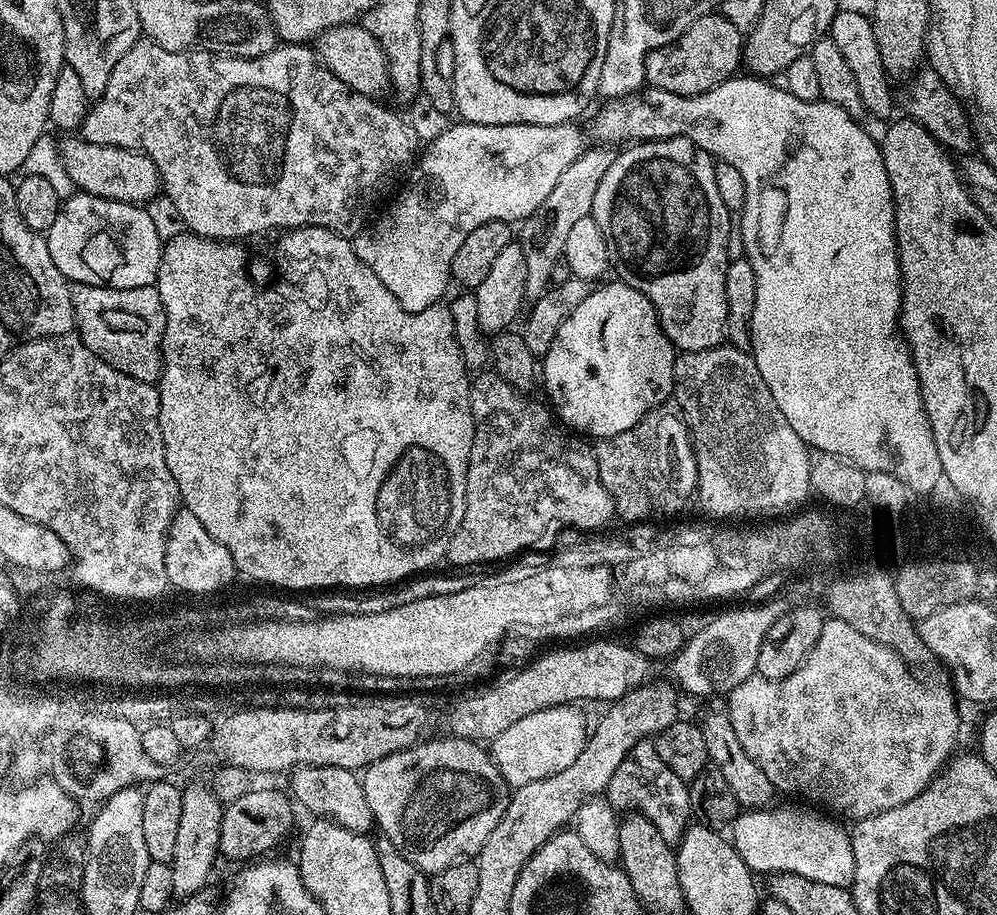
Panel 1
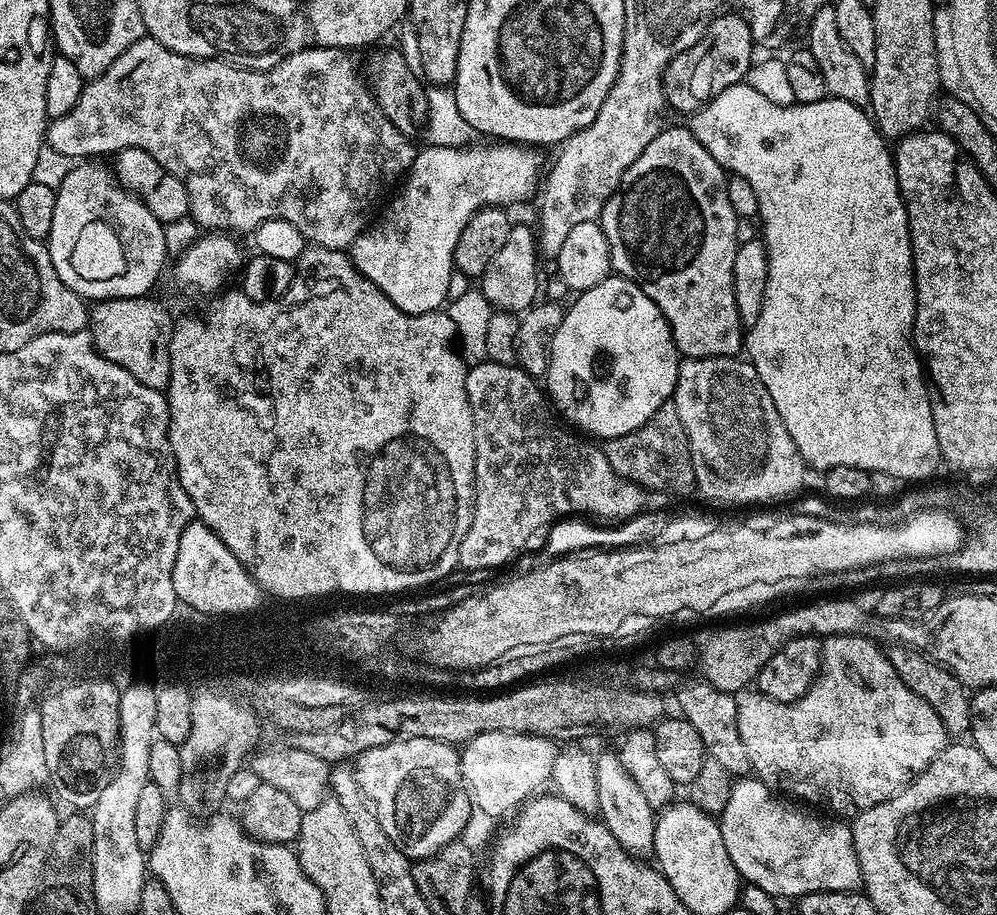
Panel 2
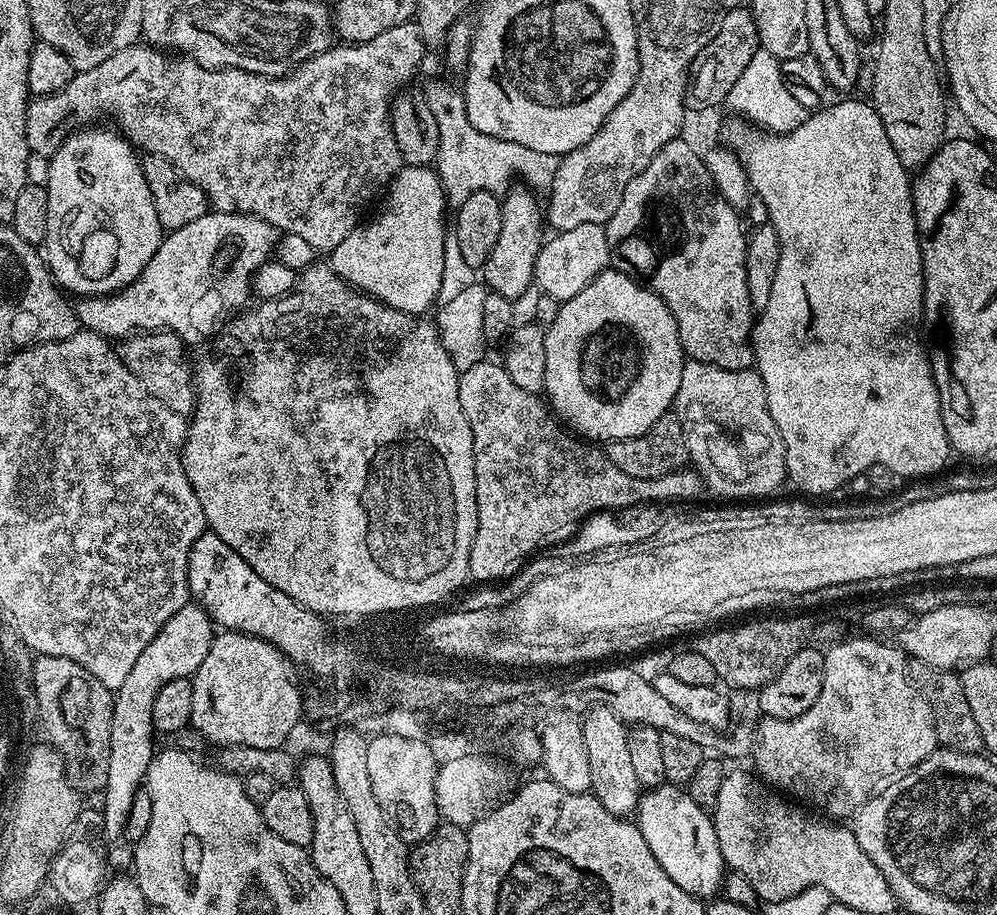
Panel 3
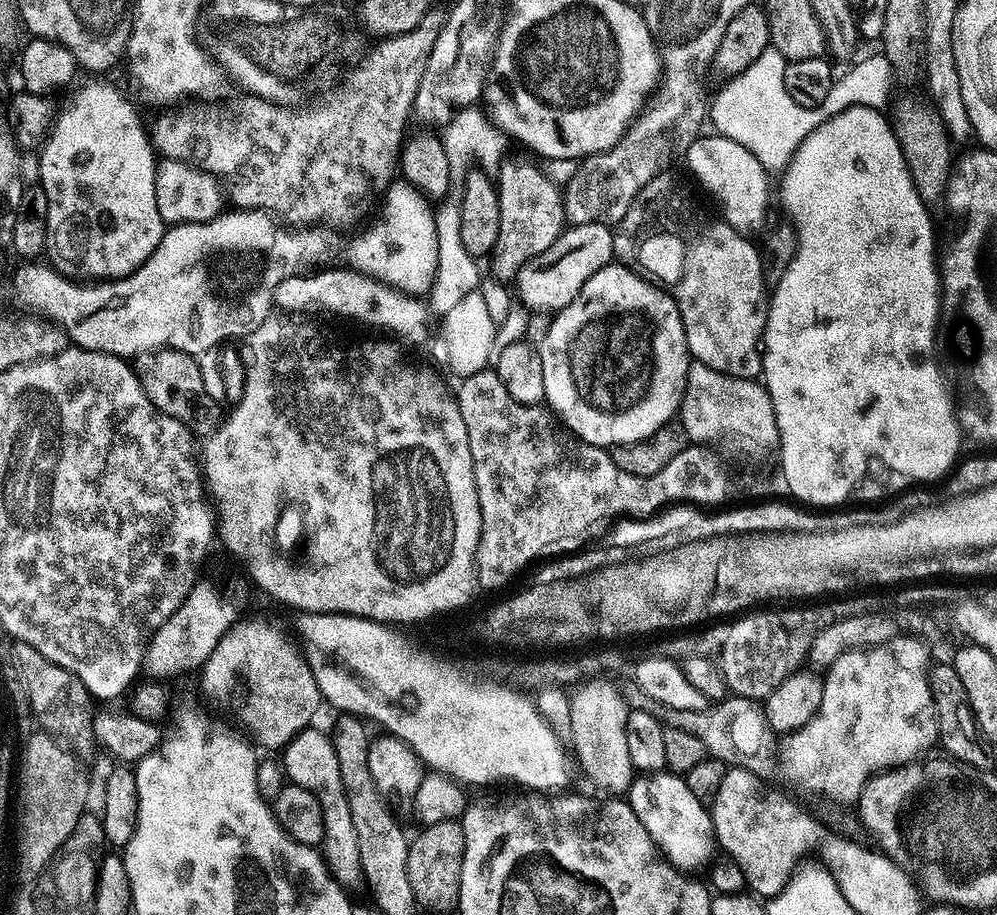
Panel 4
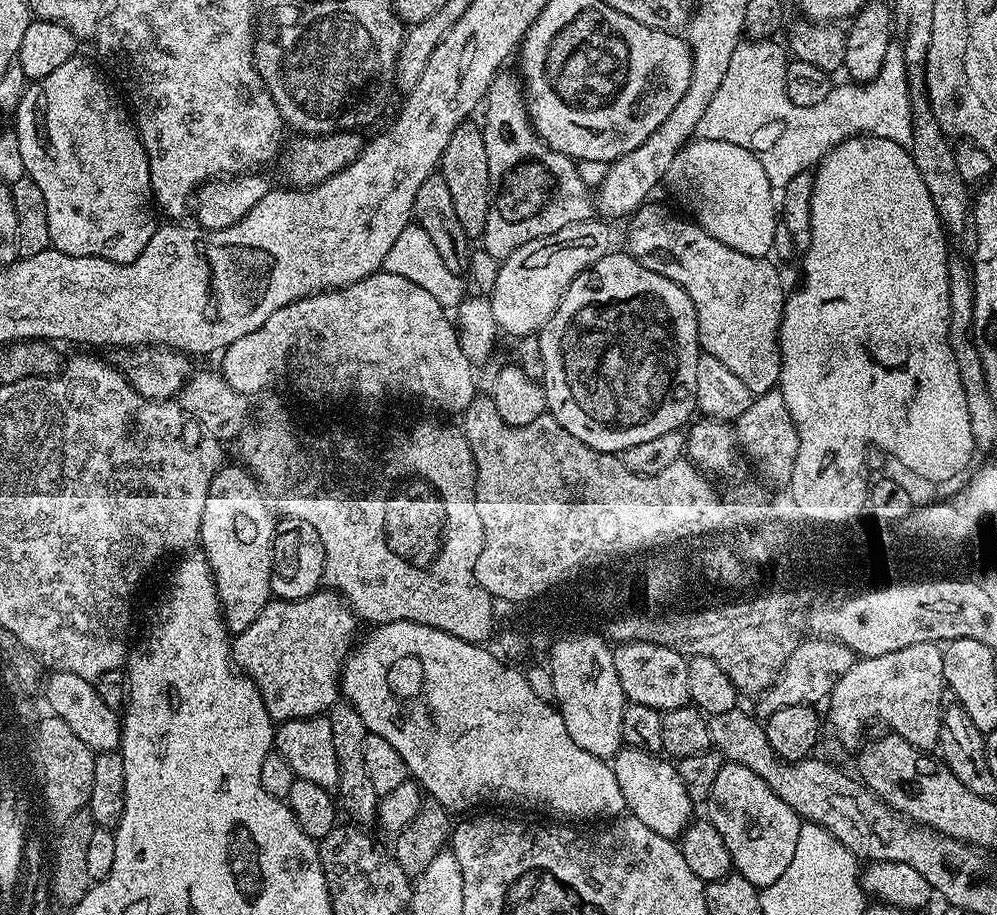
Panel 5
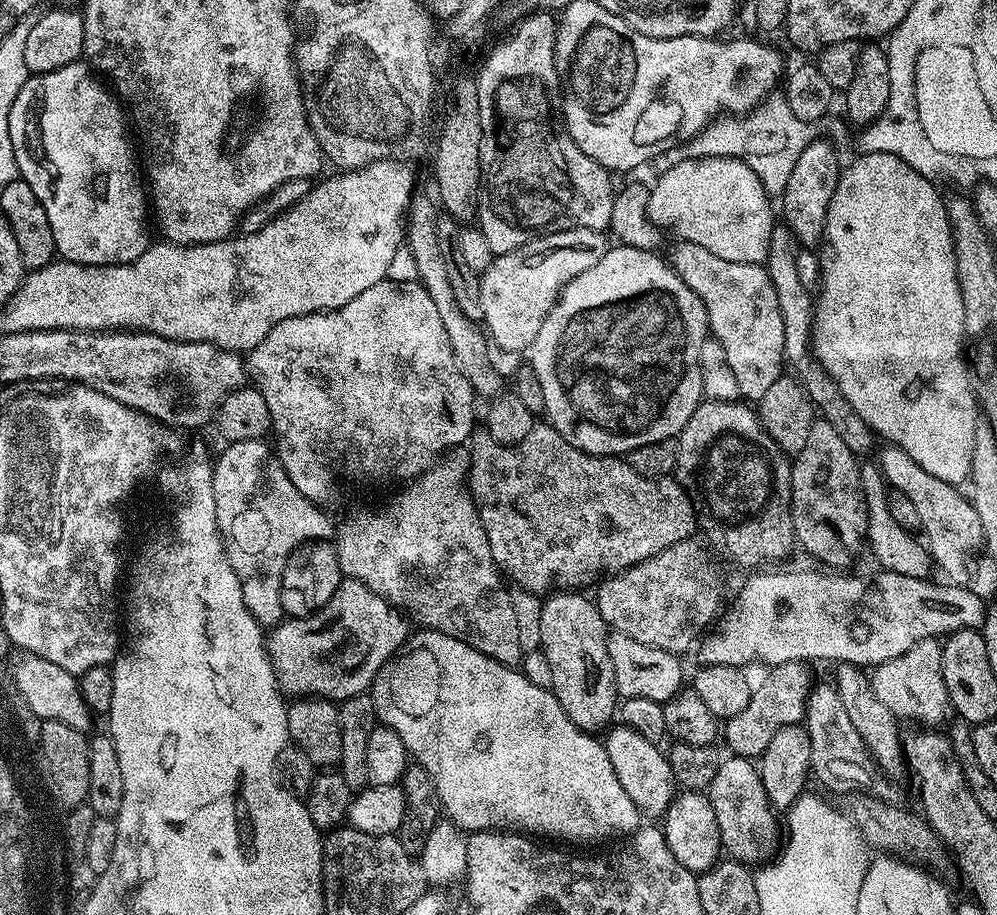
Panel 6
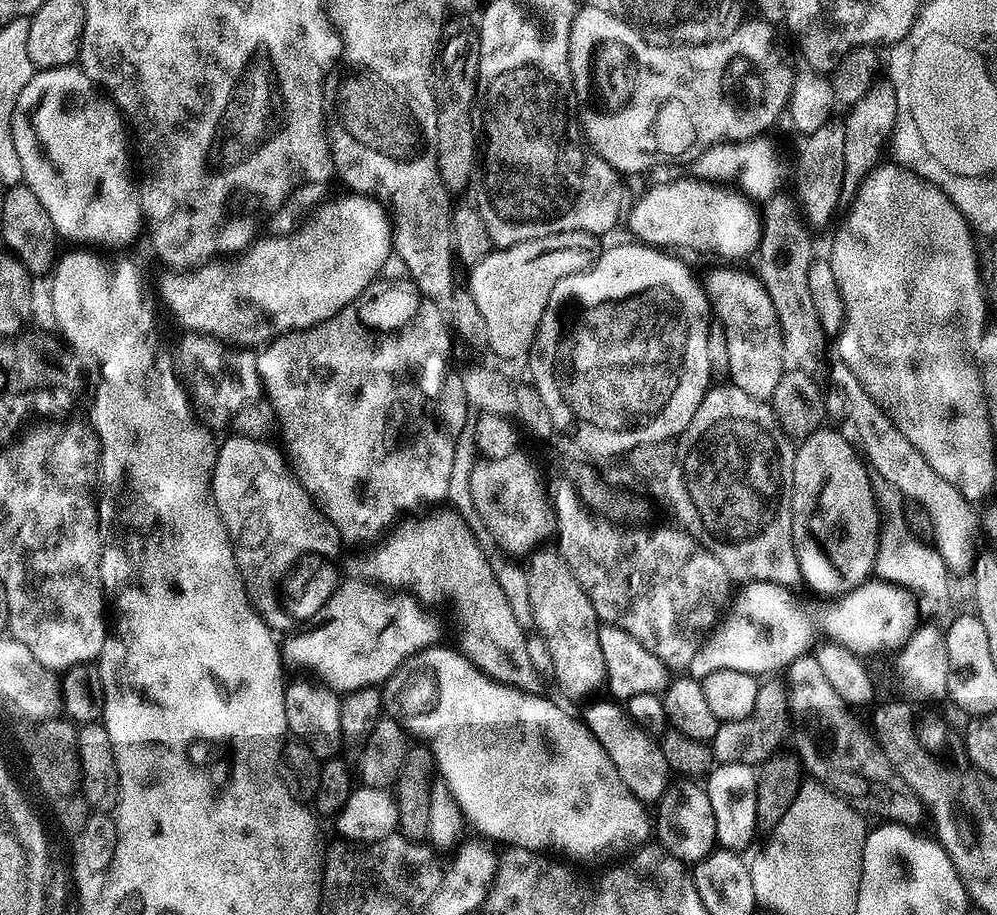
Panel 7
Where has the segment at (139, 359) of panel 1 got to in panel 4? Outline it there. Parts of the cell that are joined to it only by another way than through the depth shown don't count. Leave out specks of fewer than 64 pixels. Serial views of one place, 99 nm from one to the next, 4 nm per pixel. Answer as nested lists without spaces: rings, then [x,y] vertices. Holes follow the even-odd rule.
[[[158,348],[155,352],[145,355],[138,364],[138,375],[142,390],[154,402],[159,412],[173,416],[181,423],[188,425],[197,437],[207,438],[220,427],[222,423],[221,401],[208,393],[204,385],[204,372],[200,369],[201,361],[195,356],[173,348]]]

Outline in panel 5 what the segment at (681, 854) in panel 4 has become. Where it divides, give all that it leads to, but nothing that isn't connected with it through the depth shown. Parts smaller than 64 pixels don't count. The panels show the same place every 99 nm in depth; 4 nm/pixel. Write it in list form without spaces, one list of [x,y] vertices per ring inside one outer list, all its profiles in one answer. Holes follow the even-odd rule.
[[[627,746],[621,747],[610,763],[614,778],[618,778],[618,786],[622,790],[625,809],[636,816],[638,822],[650,826],[654,834],[679,837],[693,819],[694,802],[690,794],[686,794],[686,786],[682,786],[676,764],[663,755]]]

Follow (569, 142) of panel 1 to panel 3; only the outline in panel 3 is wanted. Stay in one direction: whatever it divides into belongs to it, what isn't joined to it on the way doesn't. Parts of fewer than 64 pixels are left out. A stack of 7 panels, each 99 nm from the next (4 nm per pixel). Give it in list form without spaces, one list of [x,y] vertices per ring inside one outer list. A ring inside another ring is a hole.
[[[407,165],[396,173],[386,189],[388,201],[377,214],[376,220],[369,219],[354,229],[330,253],[330,266],[353,288],[366,296],[372,296],[382,304],[388,304],[399,312],[424,314],[428,307],[437,303],[442,286],[444,237],[444,210],[446,201],[443,182],[431,167]]]

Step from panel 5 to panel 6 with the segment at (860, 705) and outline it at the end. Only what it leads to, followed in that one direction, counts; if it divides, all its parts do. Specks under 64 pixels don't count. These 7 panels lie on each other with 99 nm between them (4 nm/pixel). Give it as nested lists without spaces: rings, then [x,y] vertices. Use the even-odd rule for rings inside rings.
[[[939,639],[923,640],[915,644],[910,650],[906,650],[906,654],[902,654],[898,658],[894,658],[885,664],[875,665],[874,671],[870,676],[872,689],[876,697],[892,711],[893,716],[899,718],[901,721],[917,720],[920,723],[917,725],[920,726],[939,725],[936,723],[943,718],[944,711],[947,713],[950,708],[946,682],[942,678],[943,653],[944,649]]]

